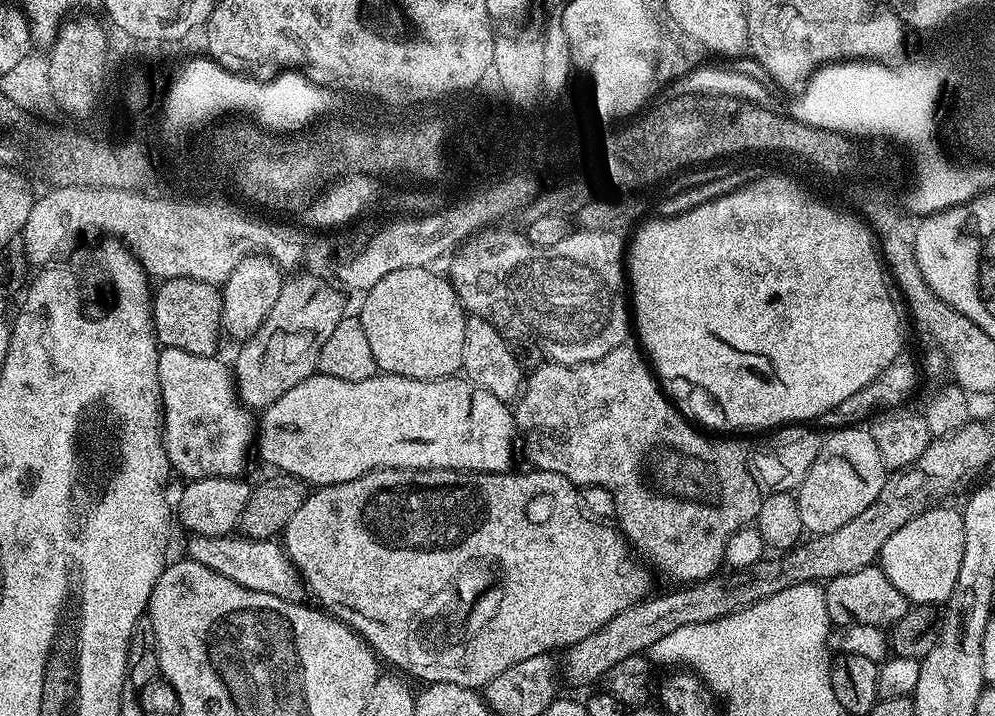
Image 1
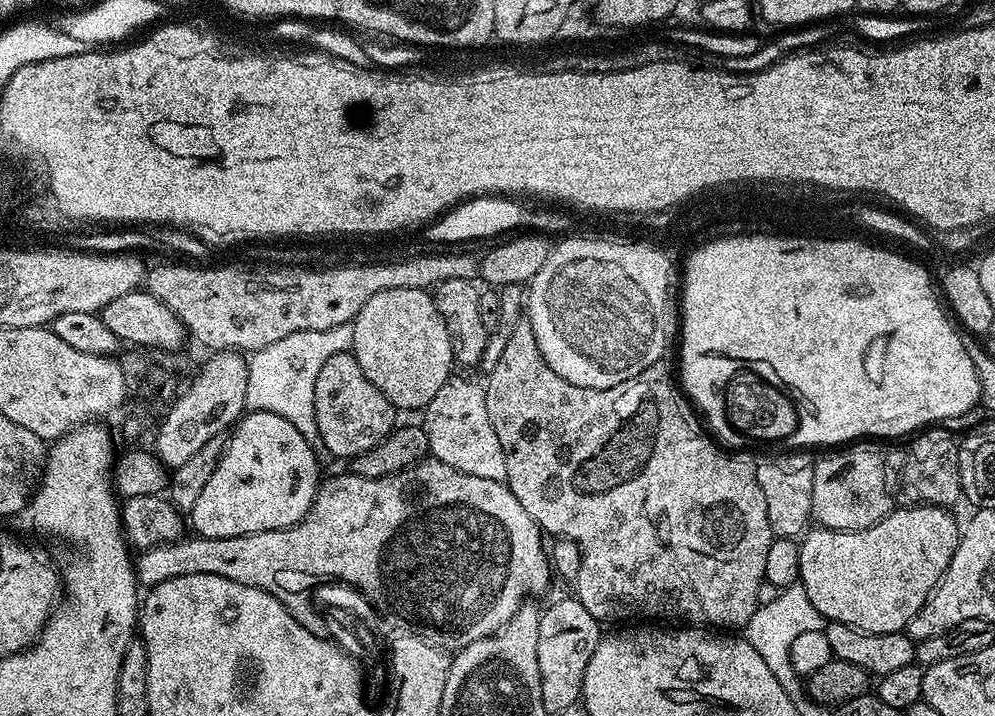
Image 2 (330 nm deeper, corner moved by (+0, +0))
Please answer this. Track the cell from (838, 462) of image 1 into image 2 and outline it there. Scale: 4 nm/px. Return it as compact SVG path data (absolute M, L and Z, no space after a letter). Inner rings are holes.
M856 442L851 446L832 450L829 456L819 457L814 470L814 494L812 495L812 520L819 527L839 532L857 532L874 526L894 510L892 491L898 488L898 464L880 448L871 448L871 443Z

